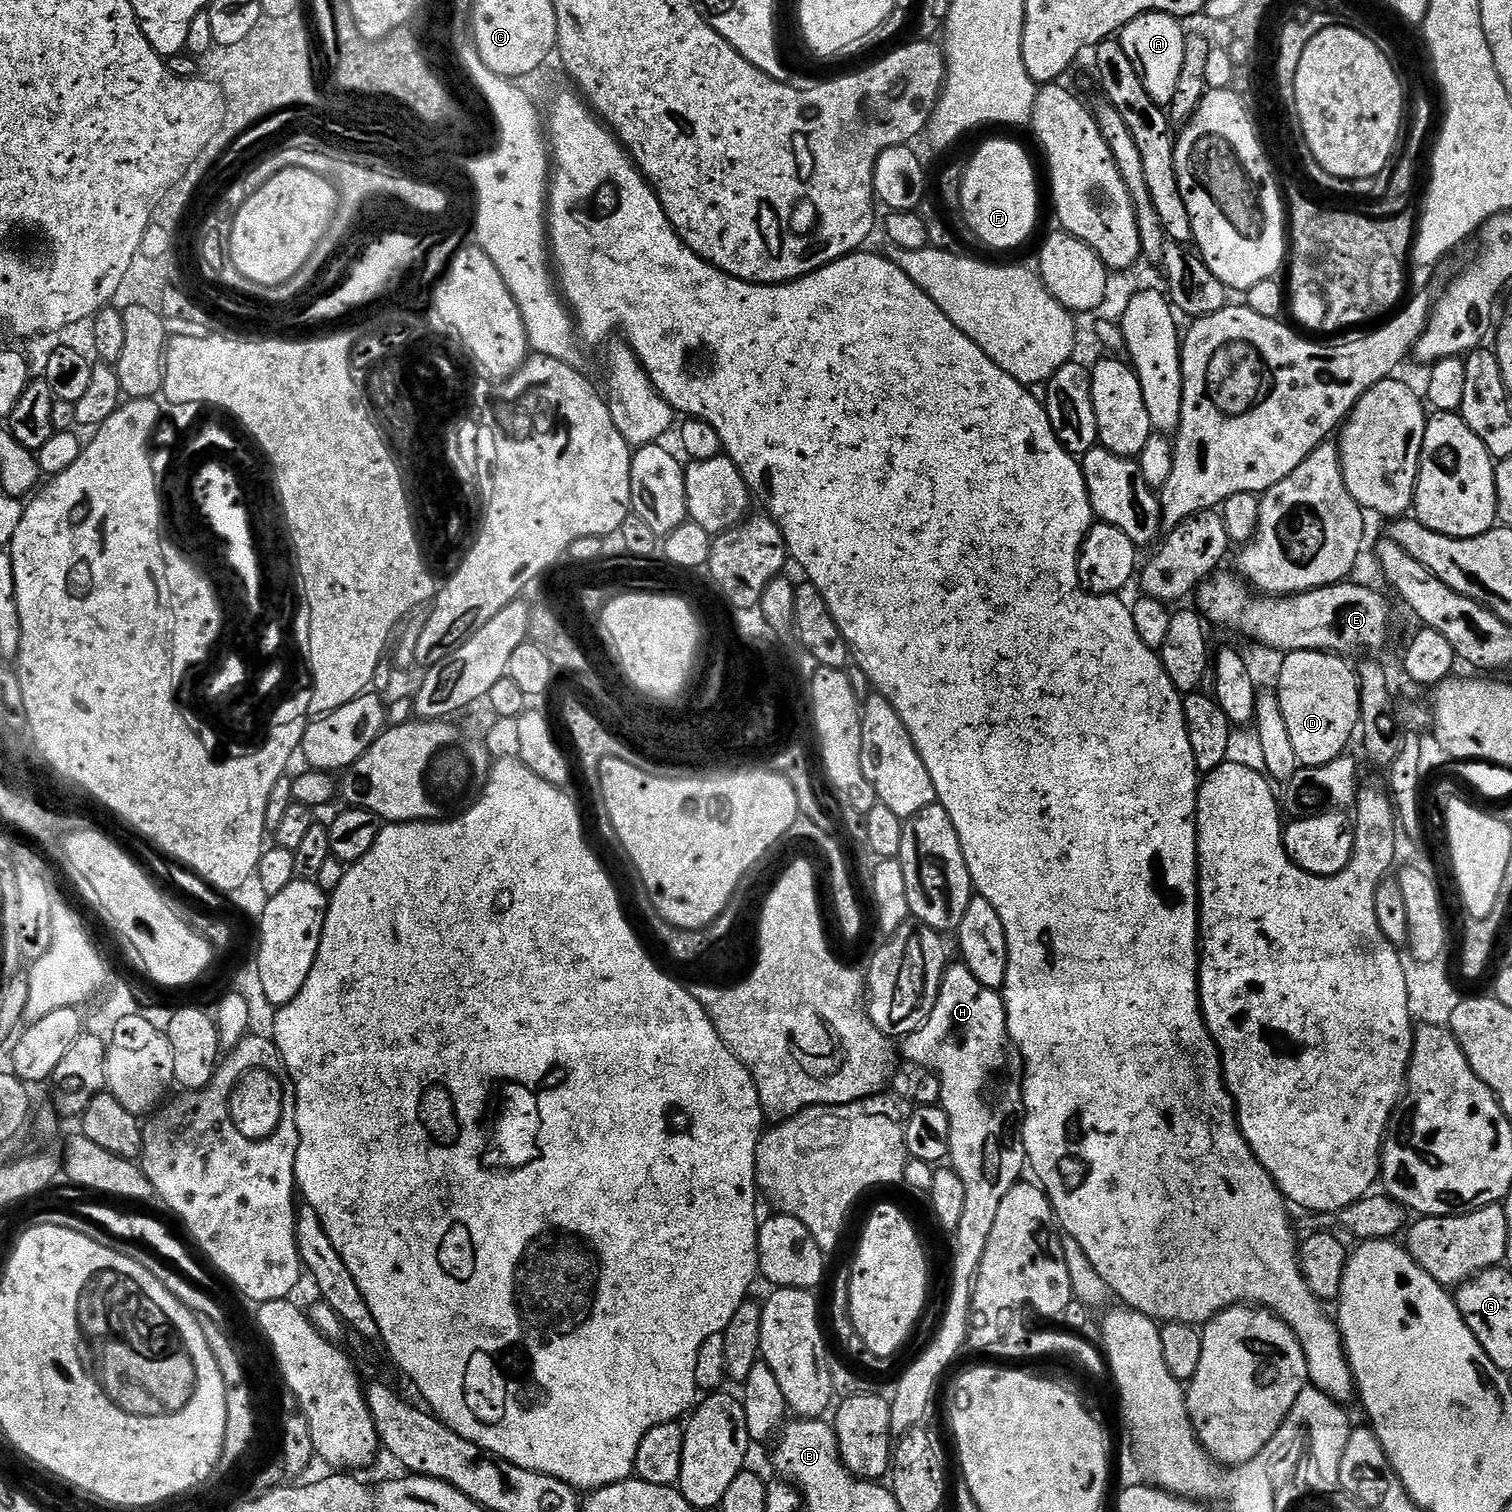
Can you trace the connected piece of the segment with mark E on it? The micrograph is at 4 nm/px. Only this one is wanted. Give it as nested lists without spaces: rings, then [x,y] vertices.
[[[1217,570],[1205,580],[1194,593],[1195,607],[1201,616],[1209,625],[1217,624],[1220,628],[1233,628],[1236,632],[1241,632],[1244,636],[1249,636],[1252,640],[1257,640],[1260,644],[1265,644],[1268,648],[1273,648],[1279,654],[1287,654],[1289,652],[1334,652],[1337,654],[1349,654],[1348,652],[1360,652],[1363,648],[1380,648],[1388,640],[1390,634],[1390,608],[1387,600],[1380,592],[1375,592],[1372,588],[1367,588],[1364,584],[1352,584],[1353,582],[1341,582],[1339,584],[1331,584],[1325,588],[1312,588],[1308,592],[1298,592],[1286,596],[1269,596],[1257,594],[1239,575],[1224,572],[1225,570]]]

